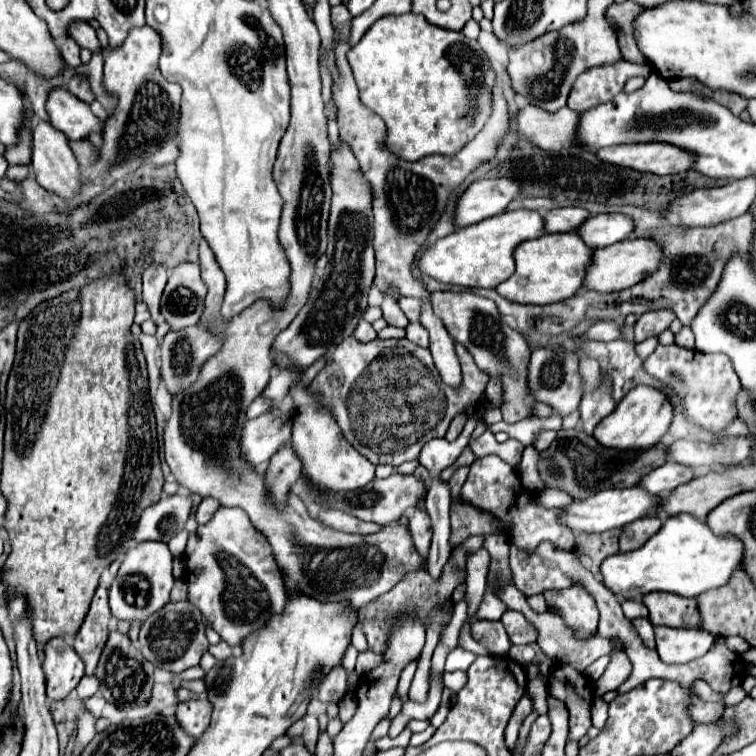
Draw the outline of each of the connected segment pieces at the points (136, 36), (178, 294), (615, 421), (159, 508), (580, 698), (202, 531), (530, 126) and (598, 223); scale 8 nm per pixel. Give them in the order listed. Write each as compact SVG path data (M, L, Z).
M133 28L123 46L109 50L105 56L103 86L117 96L115 110L103 122L103 146L99 158L109 166L127 162L131 158L145 158L153 148L159 148L169 138L177 136L181 114L181 92L167 82L159 70L161 36L149 28Z
M181 262L171 270L161 296L161 314L171 330L195 326L199 322L205 292L207 288L201 280L197 262Z
M633 388L633 392L629 392L629 396L625 396L625 400L621 400L617 408L597 424L593 438L605 448L649 450L669 430L671 420L673 420L673 404L663 392L655 388Z
M173 494L163 496L157 504L149 506L135 530L135 542L143 540L161 540L169 542L177 530L185 528L185 522L191 514L191 494Z
M559 664L551 676L555 680L555 696L567 696L569 710L569 738L579 740L591 728L591 686L585 676L567 664Z
M221 506L207 524L189 536L185 556L189 602L203 612L207 622L227 644L241 644L245 634L261 628L267 616L285 608L287 596L271 544L241 508Z
M527 104L517 112L515 126L519 138L529 140L533 146L543 150L571 150L573 144L573 122L577 122L577 112L561 108L555 114L545 112Z
M597 214L583 220L577 234L589 248L605 248L605 244L615 244L625 240L633 232L633 220L625 214Z

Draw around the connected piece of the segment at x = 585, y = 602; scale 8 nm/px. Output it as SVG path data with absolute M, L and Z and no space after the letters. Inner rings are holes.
M565 588L557 592L545 592L549 608L555 608L567 628L575 632L579 640L585 640L597 634L599 612L593 604L593 598L585 588Z

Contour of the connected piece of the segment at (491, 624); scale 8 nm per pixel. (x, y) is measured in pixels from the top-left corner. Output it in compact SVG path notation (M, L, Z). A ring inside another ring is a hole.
M473 620L471 622L471 636L483 644L489 652L507 652L511 642L507 632L499 620Z

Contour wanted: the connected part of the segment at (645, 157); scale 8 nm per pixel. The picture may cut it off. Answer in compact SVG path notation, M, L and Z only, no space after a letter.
M623 144L617 148L601 148L597 158L613 166L657 176L679 174L693 166L693 156L671 144Z

